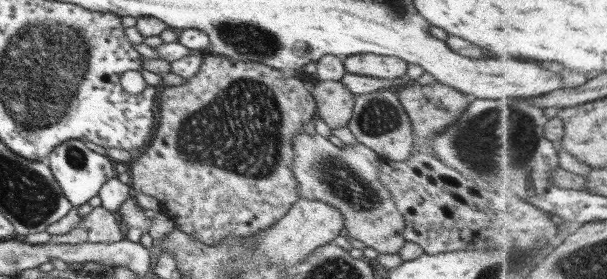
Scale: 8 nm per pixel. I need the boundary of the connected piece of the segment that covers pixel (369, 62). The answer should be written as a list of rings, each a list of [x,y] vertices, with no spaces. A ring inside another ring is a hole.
[[[361,54],[343,58],[346,73],[393,80],[406,75],[407,63],[396,57]]]

